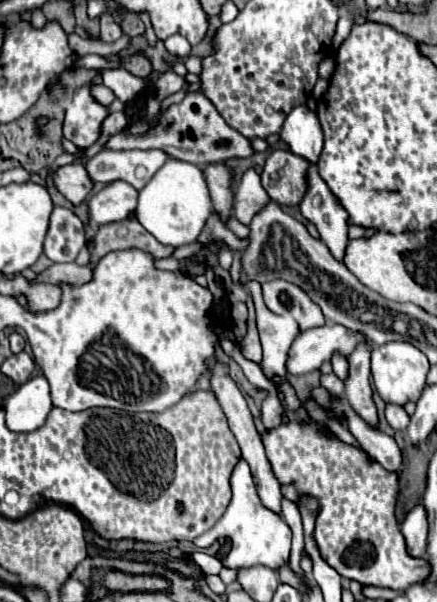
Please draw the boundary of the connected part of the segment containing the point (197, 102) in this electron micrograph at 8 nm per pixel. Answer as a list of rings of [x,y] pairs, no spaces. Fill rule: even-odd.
[[[189,92],[179,104],[173,104],[167,112],[159,114],[159,120],[155,128],[149,132],[149,136],[129,136],[125,130],[115,134],[107,148],[111,150],[149,150],[159,148],[165,150],[171,158],[191,162],[197,166],[197,162],[205,162],[205,166],[213,162],[225,162],[229,158],[249,158],[255,154],[251,142],[241,136],[237,130],[233,130],[215,110],[215,106],[201,94],[201,92]]]

